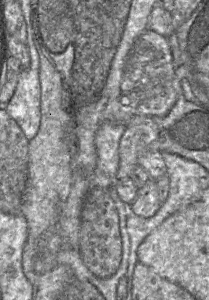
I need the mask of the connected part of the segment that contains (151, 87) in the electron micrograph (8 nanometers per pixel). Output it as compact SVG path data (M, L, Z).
M151 29L145 30L135 40L126 61L120 86L121 104L131 106L135 110L135 115L166 115L177 99L174 75L175 66L167 37Z

